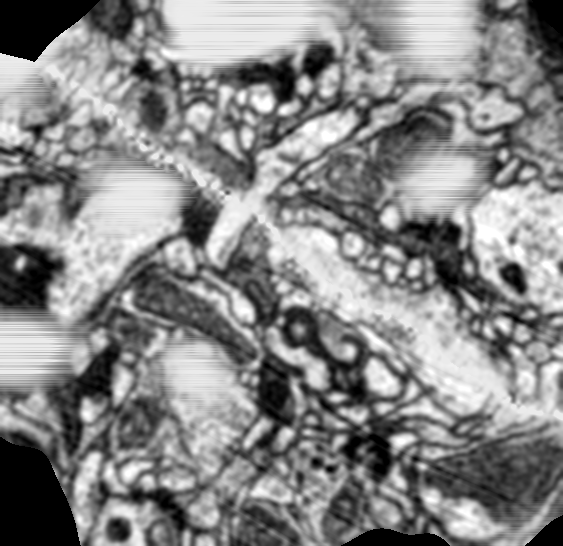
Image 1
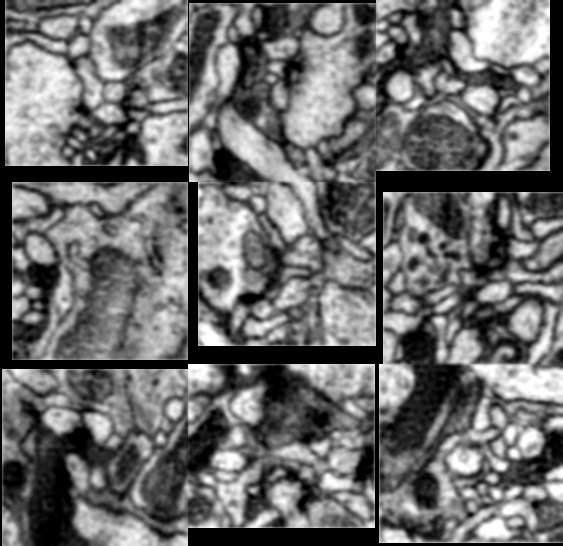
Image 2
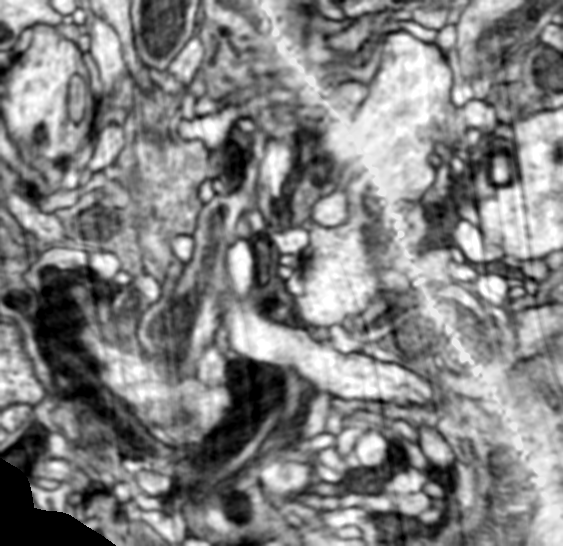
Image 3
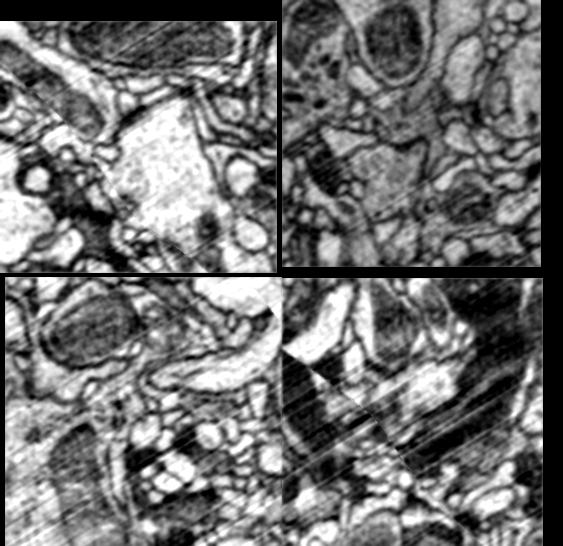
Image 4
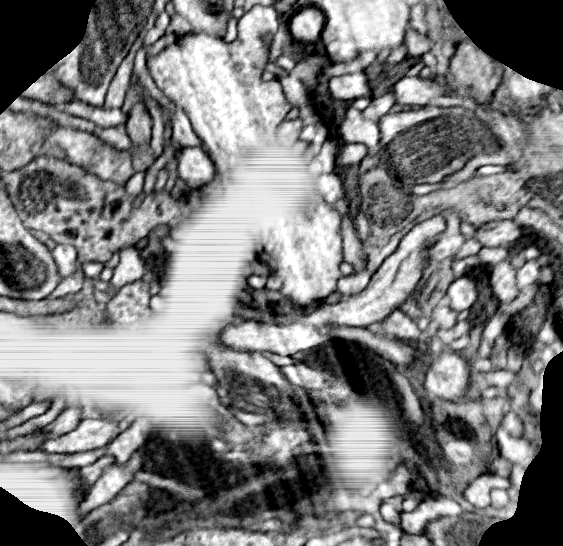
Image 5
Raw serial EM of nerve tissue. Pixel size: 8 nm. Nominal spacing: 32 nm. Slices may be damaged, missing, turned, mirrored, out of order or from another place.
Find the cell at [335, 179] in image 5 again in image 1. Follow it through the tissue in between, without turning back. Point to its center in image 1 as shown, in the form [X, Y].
[354, 243]

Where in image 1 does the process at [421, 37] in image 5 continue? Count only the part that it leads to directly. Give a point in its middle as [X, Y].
[506, 173]

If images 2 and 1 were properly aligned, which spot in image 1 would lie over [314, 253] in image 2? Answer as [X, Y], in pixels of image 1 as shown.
[212, 506]

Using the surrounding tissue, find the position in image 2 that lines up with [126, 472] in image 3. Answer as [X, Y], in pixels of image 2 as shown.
[311, 453]

